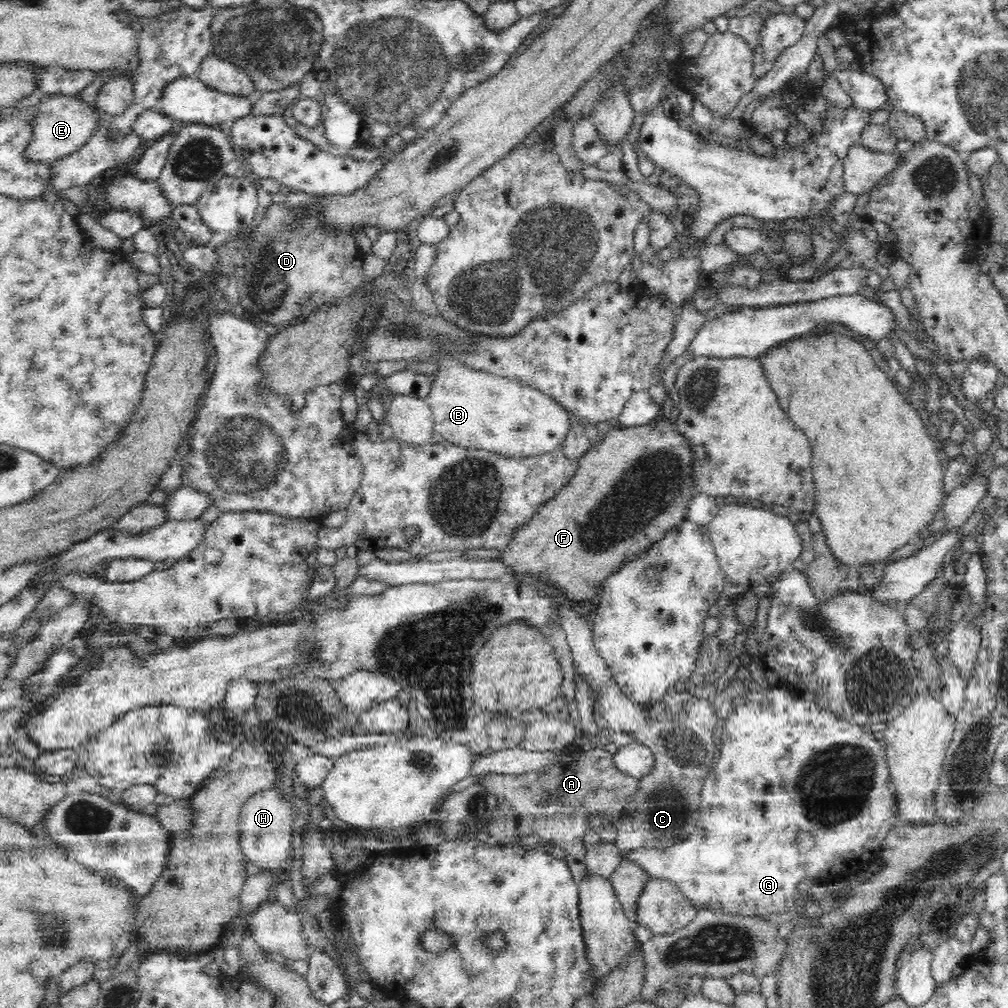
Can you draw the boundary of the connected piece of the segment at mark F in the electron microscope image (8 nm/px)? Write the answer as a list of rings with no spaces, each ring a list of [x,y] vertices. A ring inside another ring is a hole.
[[[661,415],[654,418],[652,422],[640,426],[622,427],[614,423],[614,427],[603,438],[593,443],[591,449],[586,451],[578,461],[578,470],[570,479],[570,482],[562,490],[559,490],[556,496],[543,504],[527,525],[516,531],[515,537],[512,537],[511,543],[503,549],[499,558],[517,574],[526,574],[526,572],[535,574],[535,576],[539,576],[543,580],[549,580],[558,588],[565,590],[567,597],[571,598],[572,601],[590,603],[590,600],[595,600],[596,590],[602,586],[602,582],[612,572],[616,572],[616,568],[620,568],[620,564],[624,564],[624,560],[628,560],[628,556],[634,556],[636,552],[642,552],[648,544],[660,540],[662,536],[666,536],[666,532],[670,528],[674,528],[676,524],[680,524],[682,520],[687,519],[686,502],[695,492],[694,486],[692,486],[692,449],[689,447],[688,440],[676,431],[675,425],[670,423],[669,419],[665,420]]]

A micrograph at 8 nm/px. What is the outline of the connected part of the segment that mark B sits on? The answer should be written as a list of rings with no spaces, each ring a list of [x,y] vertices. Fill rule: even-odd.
[[[445,356],[438,365],[439,374],[426,401],[433,413],[434,430],[444,440],[506,456],[536,456],[565,442],[573,417],[552,397],[518,379],[473,372],[452,356]]]

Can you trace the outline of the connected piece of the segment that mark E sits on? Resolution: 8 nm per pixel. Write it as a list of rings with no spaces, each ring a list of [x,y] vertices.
[[[44,95],[34,109],[35,123],[32,138],[24,150],[24,159],[32,162],[52,163],[59,158],[76,152],[98,126],[100,113],[96,113],[88,103],[69,95]]]

